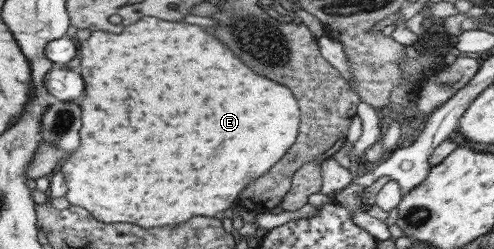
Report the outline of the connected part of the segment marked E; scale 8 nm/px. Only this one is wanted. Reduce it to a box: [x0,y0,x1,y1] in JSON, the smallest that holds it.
[57,16,300,229]

